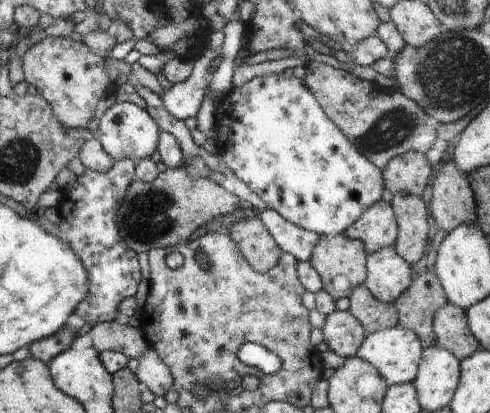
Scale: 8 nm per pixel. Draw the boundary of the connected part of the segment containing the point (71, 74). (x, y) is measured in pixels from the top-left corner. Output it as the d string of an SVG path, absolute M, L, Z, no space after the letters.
M48 35L22 56L26 83L34 85L38 94L46 98L58 123L71 129L86 129L94 117L98 101L108 94L112 81L106 63L107 59L96 55L84 41Z

